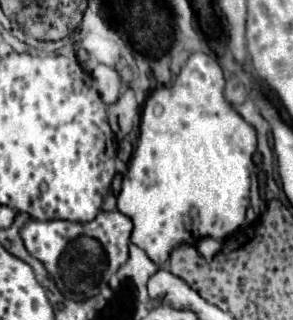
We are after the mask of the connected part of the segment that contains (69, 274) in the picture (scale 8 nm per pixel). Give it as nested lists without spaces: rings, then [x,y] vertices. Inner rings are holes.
[[[100,212],[90,222],[70,222],[70,220],[30,220],[20,236],[26,250],[38,258],[48,274],[54,278],[58,290],[76,302],[94,298],[100,294],[106,276],[112,276],[128,260],[132,224],[120,212]]]

